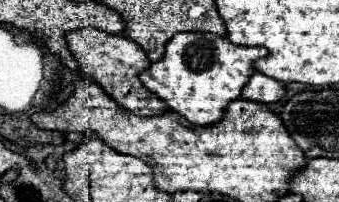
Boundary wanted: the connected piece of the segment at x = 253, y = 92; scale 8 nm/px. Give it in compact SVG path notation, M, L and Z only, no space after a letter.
M255 72L249 82L243 86L243 98L253 100L257 104L271 104L285 96L285 84L279 80L269 80L269 76L261 76Z

